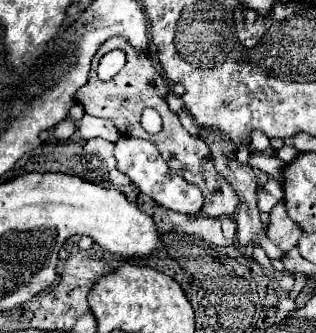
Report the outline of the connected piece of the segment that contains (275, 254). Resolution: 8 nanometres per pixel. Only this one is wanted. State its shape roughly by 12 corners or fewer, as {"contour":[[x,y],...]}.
{"contour":[[259,235],[258,244],[272,260],[281,260],[284,252],[265,235]]}

